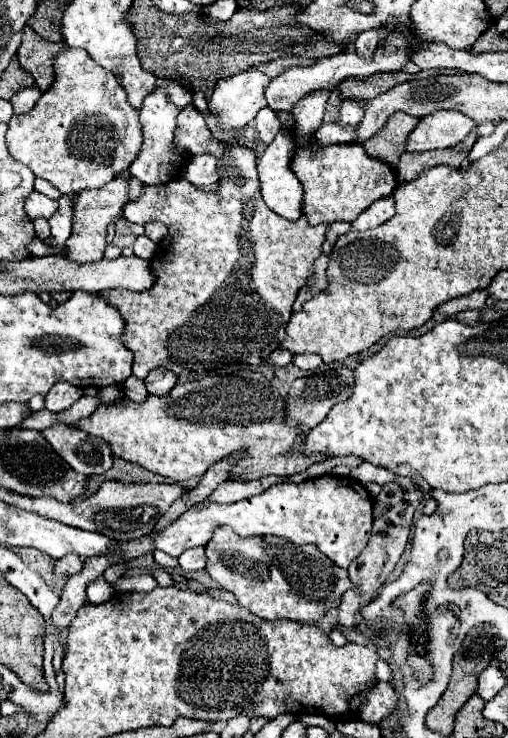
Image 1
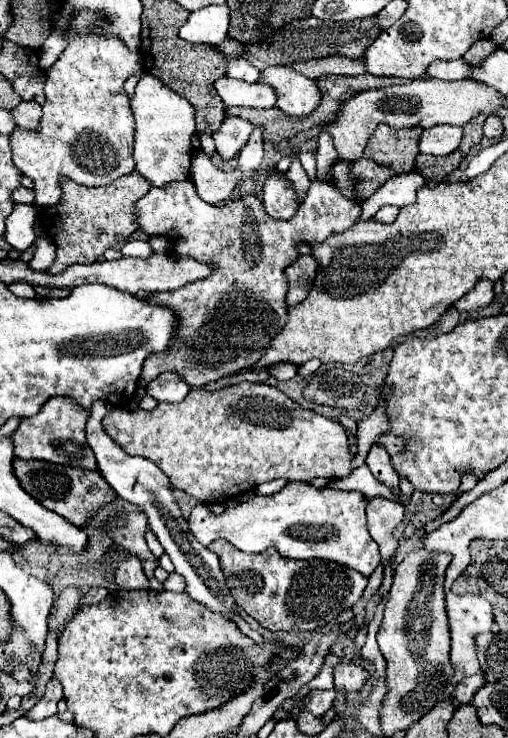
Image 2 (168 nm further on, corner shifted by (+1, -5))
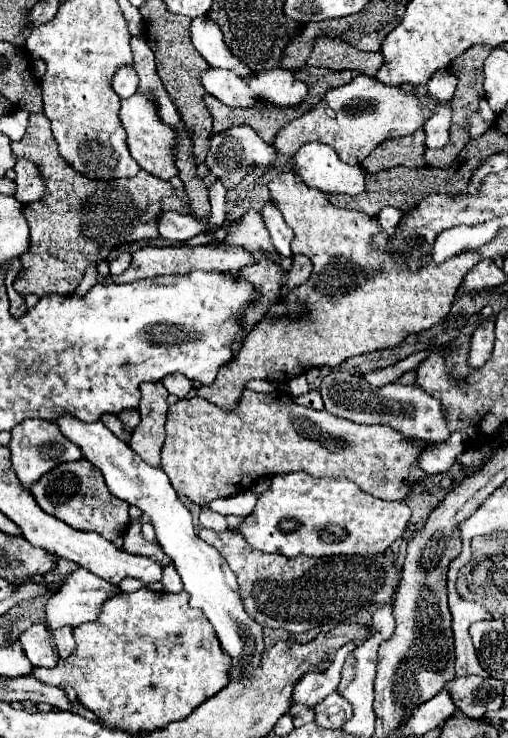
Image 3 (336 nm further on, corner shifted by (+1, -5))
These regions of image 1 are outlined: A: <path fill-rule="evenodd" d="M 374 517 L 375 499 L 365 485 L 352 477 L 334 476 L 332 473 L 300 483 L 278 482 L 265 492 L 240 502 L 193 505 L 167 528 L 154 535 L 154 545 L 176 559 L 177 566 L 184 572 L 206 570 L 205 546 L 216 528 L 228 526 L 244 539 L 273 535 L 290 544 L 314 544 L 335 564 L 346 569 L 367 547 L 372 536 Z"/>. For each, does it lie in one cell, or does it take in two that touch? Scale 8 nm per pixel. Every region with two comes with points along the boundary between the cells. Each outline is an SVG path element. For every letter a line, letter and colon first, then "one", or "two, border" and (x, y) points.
A: two, border (204, 547), (200, 545), (188, 547), (178, 556), (178, 559)

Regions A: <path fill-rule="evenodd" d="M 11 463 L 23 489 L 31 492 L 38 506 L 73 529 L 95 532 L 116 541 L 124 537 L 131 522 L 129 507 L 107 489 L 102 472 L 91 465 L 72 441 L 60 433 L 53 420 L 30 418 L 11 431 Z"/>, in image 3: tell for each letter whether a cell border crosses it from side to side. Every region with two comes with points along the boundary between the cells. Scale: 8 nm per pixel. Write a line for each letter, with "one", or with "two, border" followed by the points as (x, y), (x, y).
A: two, border (83, 456), (61, 462), (51, 468), (30, 489), (31, 491)

